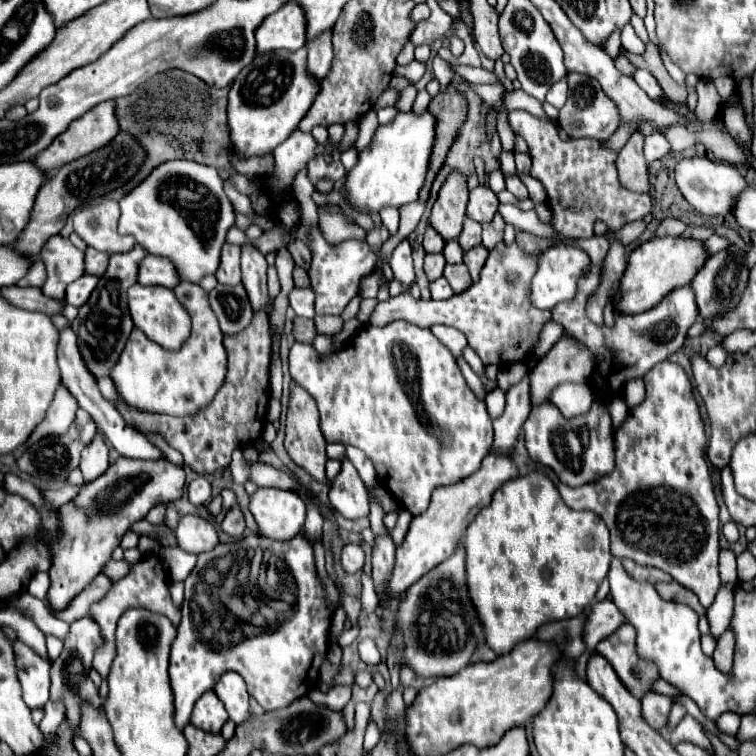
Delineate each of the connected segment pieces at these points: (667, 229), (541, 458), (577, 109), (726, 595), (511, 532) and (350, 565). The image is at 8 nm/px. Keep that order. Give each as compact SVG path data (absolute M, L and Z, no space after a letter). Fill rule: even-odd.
M669 217L669 219L663 219L661 221L661 225L659 225L659 229L657 229L657 237L665 237L665 235L671 235L671 237L679 237L679 235L683 235L683 231L685 231L685 225L679 221L679 219L673 219L673 217Z
M545 401L533 407L529 419L523 425L523 433L525 433L525 447L529 451L529 457L535 463L551 467L557 473L559 481L565 485L571 487L585 485L613 471L615 447L613 447L611 417L605 405L601 403L593 403L587 415L565 419L551 403ZM587 417L595 417L595 423L589 427L587 427Z
M567 73L569 97L565 107L559 111L559 127L569 135L569 139L593 137L593 139L609 139L619 127L619 111L611 99L601 91L597 81L585 77L581 73Z
M731 585L721 587L715 601L713 601L713 605L707 609L707 621L709 621L709 627L711 627L709 633L715 639L719 639L729 627L729 621L731 621L731 615L733 615L731 591L733 591Z
M531 471L525 477L511 479L511 481L507 481L505 485L501 485L495 491L491 505L485 507L485 509L481 509L475 515L475 519L469 523L467 533L465 533L465 543L463 543L465 545L465 569L467 569L467 583L469 583L469 597L473 597L473 605L477 609L477 617L481 617L481 625L485 625L485 641L487 641L489 649L493 649L497 655L505 655L519 641L523 641L527 637L533 637L541 625L551 623L551 621L561 621L561 619L577 617L581 611L585 611L585 607L591 605L591 601L595 599L595 593L597 593L599 583L607 577L609 561L611 561L609 549L603 549L601 551L601 549L589 547L589 543L585 541L585 535L589 535L595 529L597 521L599 521L599 517L593 511L575 511L575 509L567 507L565 501L559 497L553 481L545 473L539 473L539 471Z
M345 545L341 551L341 565L347 573L357 573L363 569L363 561L365 561L365 553L359 545Z

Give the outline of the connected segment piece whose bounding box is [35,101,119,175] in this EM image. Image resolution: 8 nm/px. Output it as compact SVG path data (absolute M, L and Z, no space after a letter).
M105 101L101 105L95 105L89 113L85 113L83 117L75 119L69 129L65 133L61 133L59 137L55 137L55 141L45 149L41 151L37 157L35 157L35 163L39 165L39 169L47 175L55 173L55 169L59 169L61 165L81 157L81 155L87 155L103 145L107 145L107 141L111 141L115 135L119 133L119 125L117 125L117 117L115 117L115 101Z

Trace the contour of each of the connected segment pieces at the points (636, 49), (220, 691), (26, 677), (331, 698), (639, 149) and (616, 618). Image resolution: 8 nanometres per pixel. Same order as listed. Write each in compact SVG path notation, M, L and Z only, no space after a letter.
M631 24L626 25L621 31L621 45L626 50L639 55L645 51L645 44L636 35Z
M233 671L225 673L225 677L221 677L219 683L215 685L215 693L223 701L227 713L229 713L229 719L235 721L235 725L241 725L241 721L249 721L249 717L251 717L249 693L247 693L247 685L241 675L237 675Z
M23 641L13 643L17 661L17 681L23 689L23 701L29 709L43 707L49 701L49 661L39 657Z
M331 687L327 693L321 693L321 691L311 691L309 697L315 701L315 703L323 703L323 705L329 705L331 709L335 711L341 711L349 699L351 699L351 687Z
M635 133L617 157L619 181L631 191L649 193L649 169L643 157L643 135Z
M605 599L601 603L595 603L589 619L585 623L585 643L587 643L587 653L591 655L595 651L595 645L615 633L625 621L625 615L613 605L613 601Z

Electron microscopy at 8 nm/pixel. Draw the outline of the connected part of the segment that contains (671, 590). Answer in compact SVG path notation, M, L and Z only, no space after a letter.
M671 581L671 583L655 583L655 589L661 597L669 599L669 601L681 601L685 605L689 605L697 615L705 615L705 609L701 607L697 595L689 589L685 589L683 585L679 585L677 581Z

